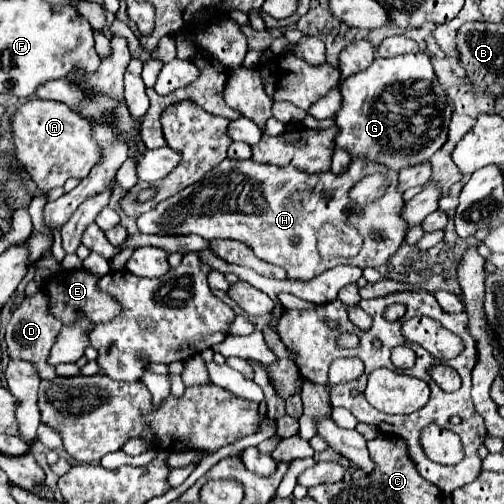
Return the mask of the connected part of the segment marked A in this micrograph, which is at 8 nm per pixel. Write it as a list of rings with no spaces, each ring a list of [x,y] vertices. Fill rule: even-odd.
[[[30,100],[14,112],[12,128],[16,138],[16,156],[42,192],[64,186],[68,178],[86,178],[90,174],[90,168],[100,162],[102,152],[92,140],[90,124],[66,104]]]

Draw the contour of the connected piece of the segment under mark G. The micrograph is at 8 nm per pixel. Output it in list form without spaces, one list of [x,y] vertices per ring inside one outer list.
[[[426,52],[374,58],[366,70],[346,78],[340,84],[340,92],[344,100],[334,116],[340,128],[336,146],[348,150],[352,156],[368,156],[392,170],[400,170],[430,160],[446,142],[452,110]]]

